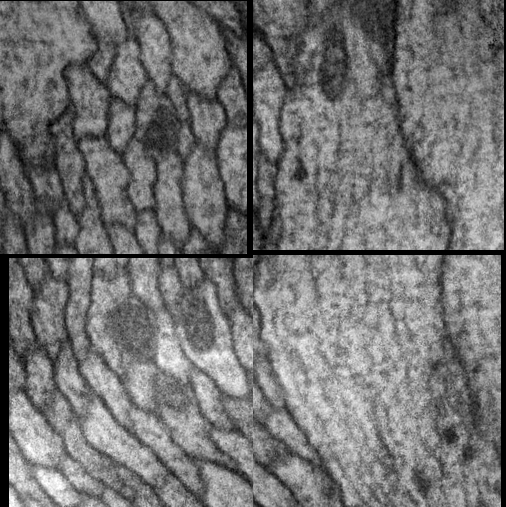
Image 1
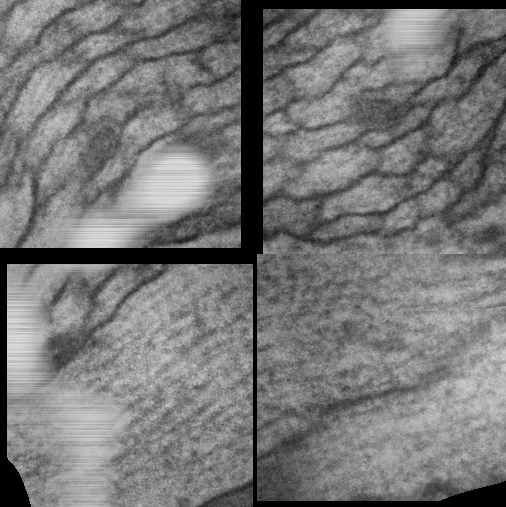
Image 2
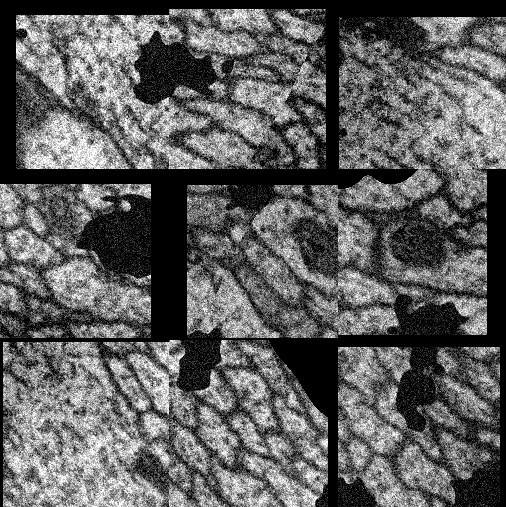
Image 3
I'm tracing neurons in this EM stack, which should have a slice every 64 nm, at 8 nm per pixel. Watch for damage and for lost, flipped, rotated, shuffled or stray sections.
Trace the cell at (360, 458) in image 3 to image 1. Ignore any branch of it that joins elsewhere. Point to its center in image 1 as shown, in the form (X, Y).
(148, 232)

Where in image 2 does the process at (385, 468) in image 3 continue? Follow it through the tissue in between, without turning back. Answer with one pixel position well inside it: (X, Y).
(336, 106)

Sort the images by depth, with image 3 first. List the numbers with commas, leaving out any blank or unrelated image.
3, 2, 1

